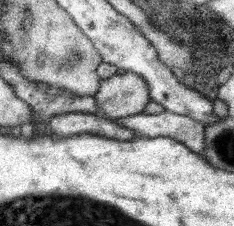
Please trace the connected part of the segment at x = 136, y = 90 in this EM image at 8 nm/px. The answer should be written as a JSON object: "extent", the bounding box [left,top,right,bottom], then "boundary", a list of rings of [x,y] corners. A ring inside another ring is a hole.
{"extent":[94,72,151,121],"boundary":[[[125,72],[102,79],[94,101],[103,116],[115,121],[144,112],[151,100],[144,78],[134,72]]]}

